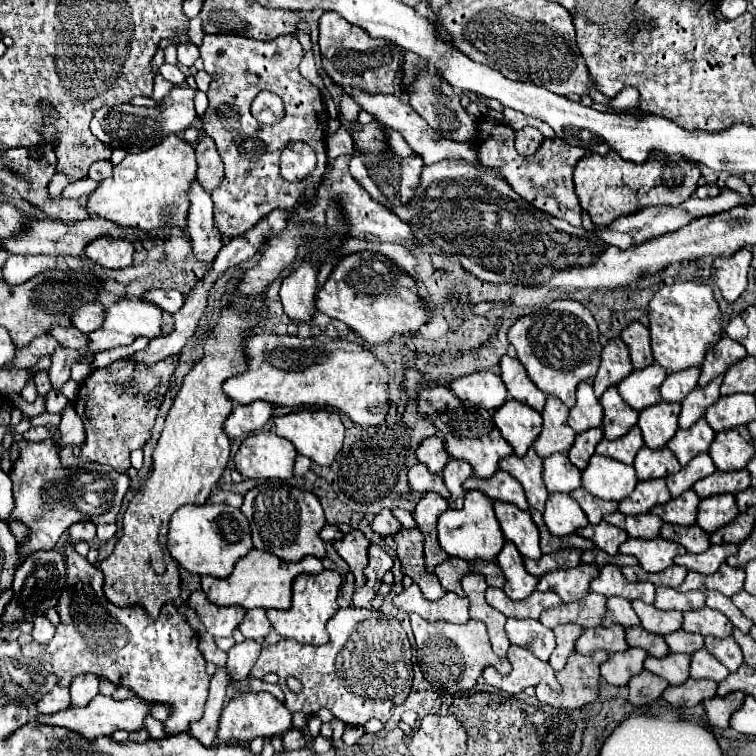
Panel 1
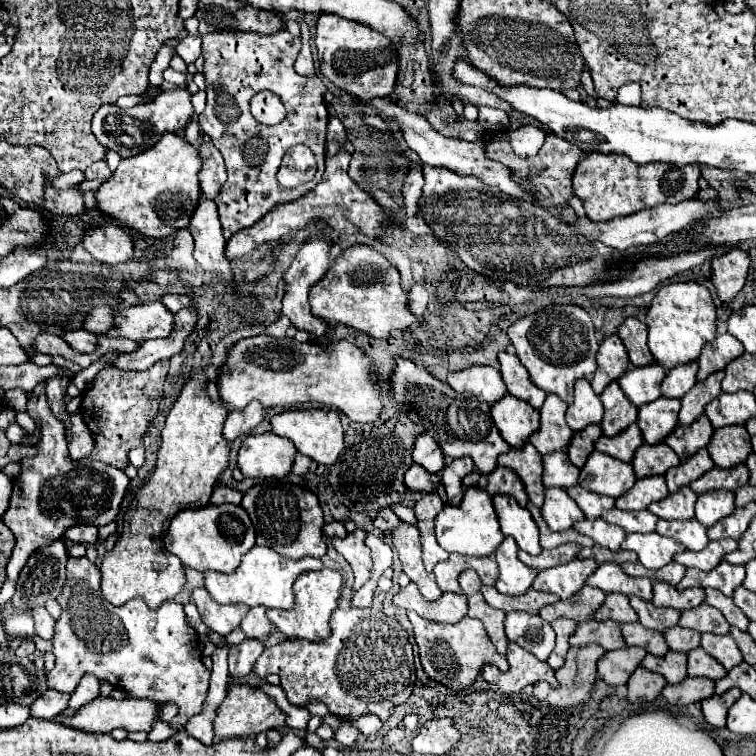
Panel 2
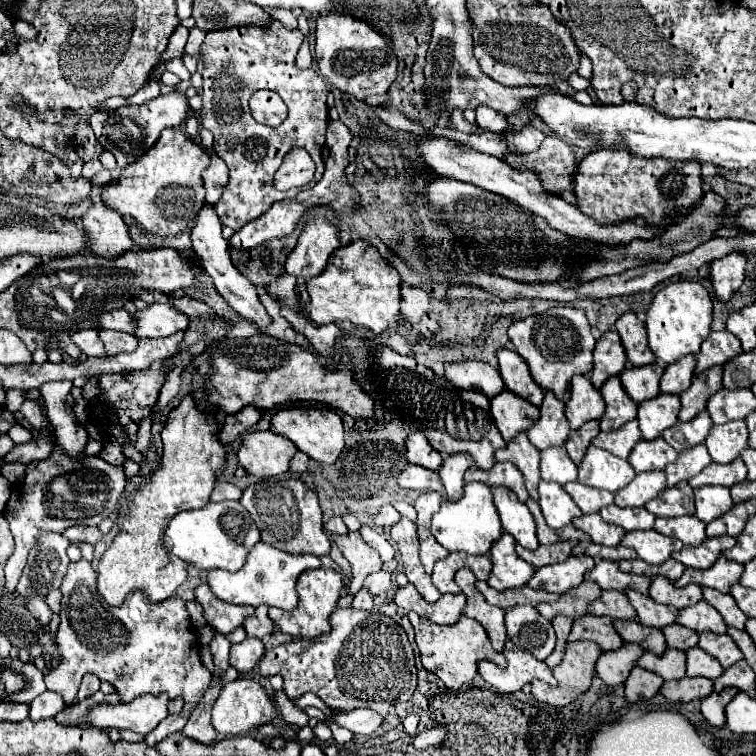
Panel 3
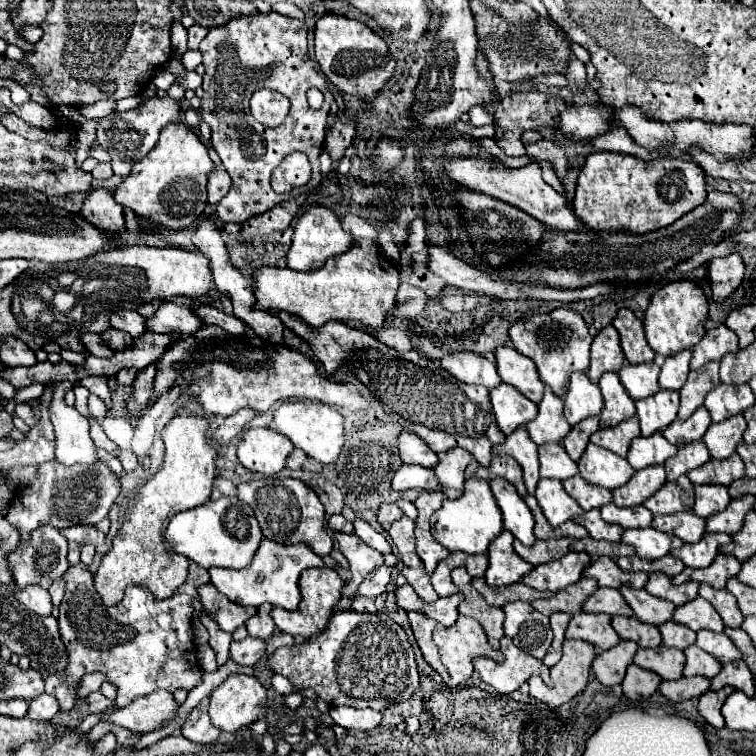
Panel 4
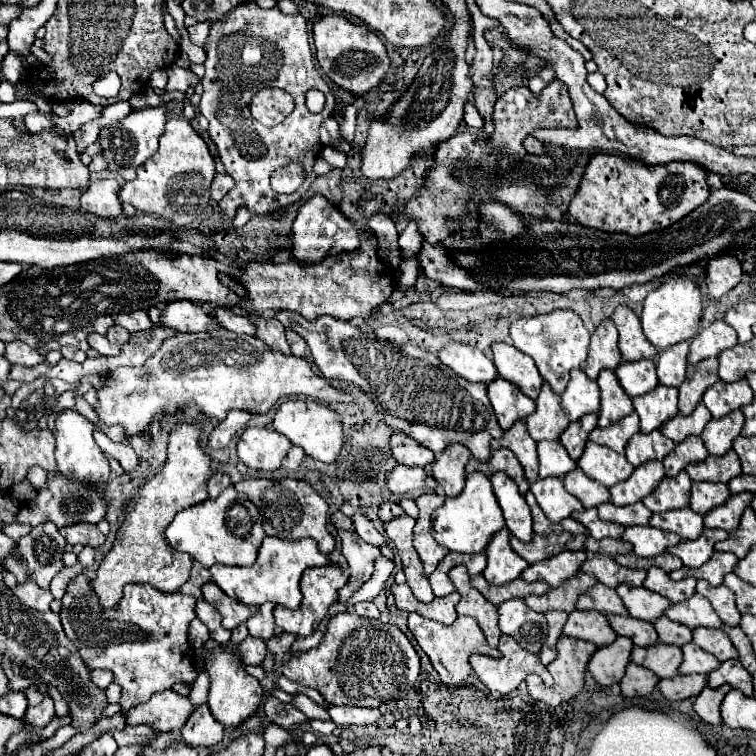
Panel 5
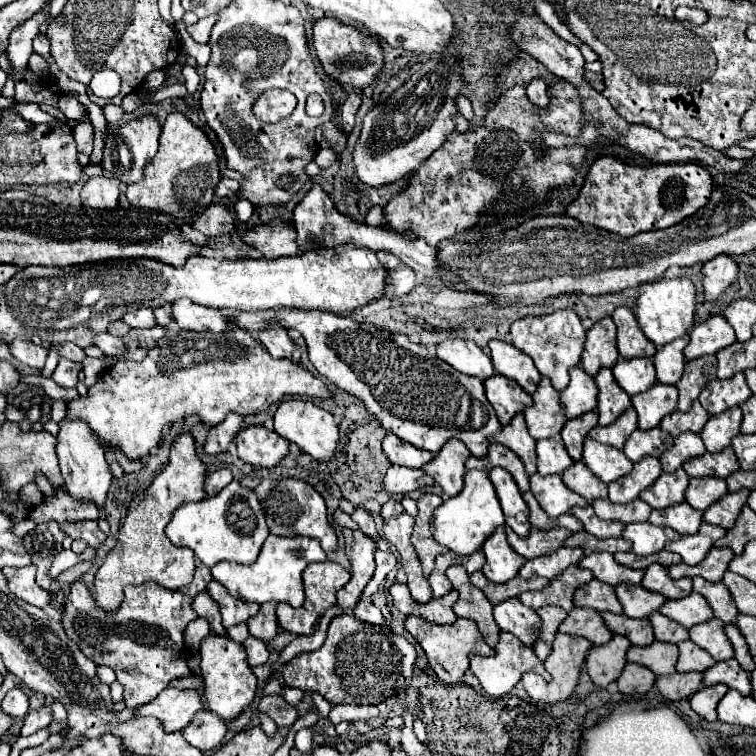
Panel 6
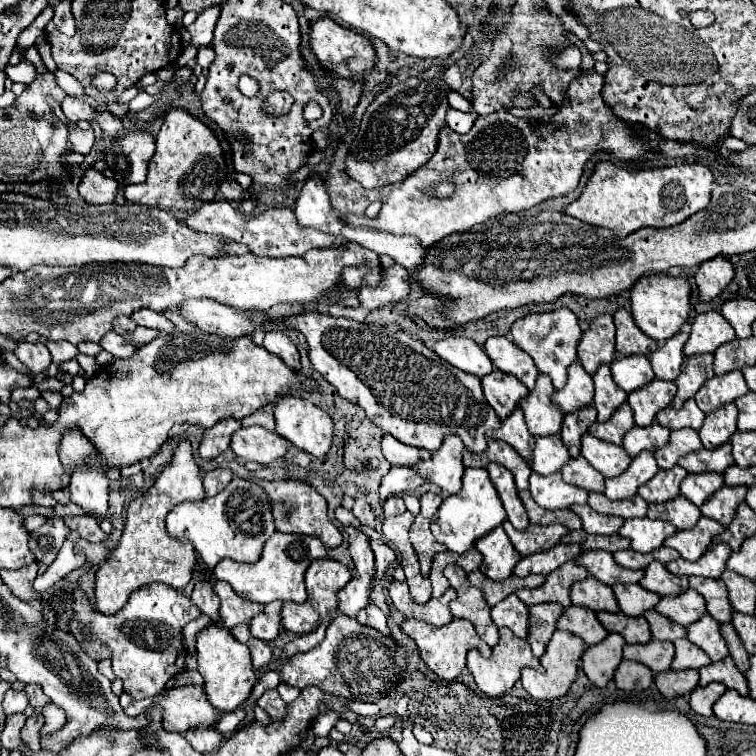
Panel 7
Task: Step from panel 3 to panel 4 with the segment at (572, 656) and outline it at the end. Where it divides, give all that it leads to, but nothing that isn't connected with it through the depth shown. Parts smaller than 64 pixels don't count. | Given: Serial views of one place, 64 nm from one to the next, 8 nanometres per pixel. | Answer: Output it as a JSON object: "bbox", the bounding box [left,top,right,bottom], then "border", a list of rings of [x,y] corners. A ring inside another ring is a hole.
{"bbox":[528,640,596,708],"border":[[[566,640],[562,660],[550,668],[554,686],[548,688],[542,678],[534,676],[528,680],[530,696],[556,708],[570,702],[588,684],[590,666],[596,658],[596,648],[584,640]]]}

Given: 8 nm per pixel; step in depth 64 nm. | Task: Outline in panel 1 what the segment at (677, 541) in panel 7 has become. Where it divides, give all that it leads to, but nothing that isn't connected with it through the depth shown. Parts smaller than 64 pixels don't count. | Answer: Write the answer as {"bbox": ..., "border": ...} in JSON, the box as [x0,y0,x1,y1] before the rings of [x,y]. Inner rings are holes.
{"bbox":[674,546,738,574],"border":[[[710,546],[706,552],[702,554],[684,554],[684,556],[676,556],[674,562],[678,566],[684,566],[692,572],[700,572],[700,574],[714,574],[720,564],[726,562],[728,556],[736,554],[738,546]]]}

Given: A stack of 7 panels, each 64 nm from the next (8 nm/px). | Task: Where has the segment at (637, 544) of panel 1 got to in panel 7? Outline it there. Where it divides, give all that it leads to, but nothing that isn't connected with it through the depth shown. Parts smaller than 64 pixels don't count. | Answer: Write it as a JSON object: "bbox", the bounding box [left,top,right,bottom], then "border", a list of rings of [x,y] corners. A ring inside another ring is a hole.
{"bbox":[620,518,676,554],"border":[[[632,518],[624,522],[620,536],[630,538],[632,550],[640,554],[648,554],[660,548],[662,542],[674,532],[676,532],[674,526],[670,526],[668,522],[654,522],[650,518]]]}

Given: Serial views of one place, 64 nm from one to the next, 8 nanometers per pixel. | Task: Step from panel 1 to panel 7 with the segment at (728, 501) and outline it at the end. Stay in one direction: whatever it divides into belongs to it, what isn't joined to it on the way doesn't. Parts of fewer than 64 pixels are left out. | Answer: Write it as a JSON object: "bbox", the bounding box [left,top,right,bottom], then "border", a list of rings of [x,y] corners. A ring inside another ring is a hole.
{"bbox":[682,474,724,506],"border":[[[688,474],[682,480],[682,496],[692,504],[702,506],[714,492],[724,486],[724,478],[720,474]]]}

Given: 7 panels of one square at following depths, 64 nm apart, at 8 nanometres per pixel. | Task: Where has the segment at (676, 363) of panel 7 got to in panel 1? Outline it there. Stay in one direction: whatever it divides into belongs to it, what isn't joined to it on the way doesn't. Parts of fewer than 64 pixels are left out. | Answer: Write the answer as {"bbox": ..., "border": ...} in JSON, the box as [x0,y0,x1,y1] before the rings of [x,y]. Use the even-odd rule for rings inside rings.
{"bbox":[662,368,700,402],"border":[[[700,368],[682,370],[682,374],[668,374],[662,382],[662,400],[664,402],[682,402],[698,386]]]}

